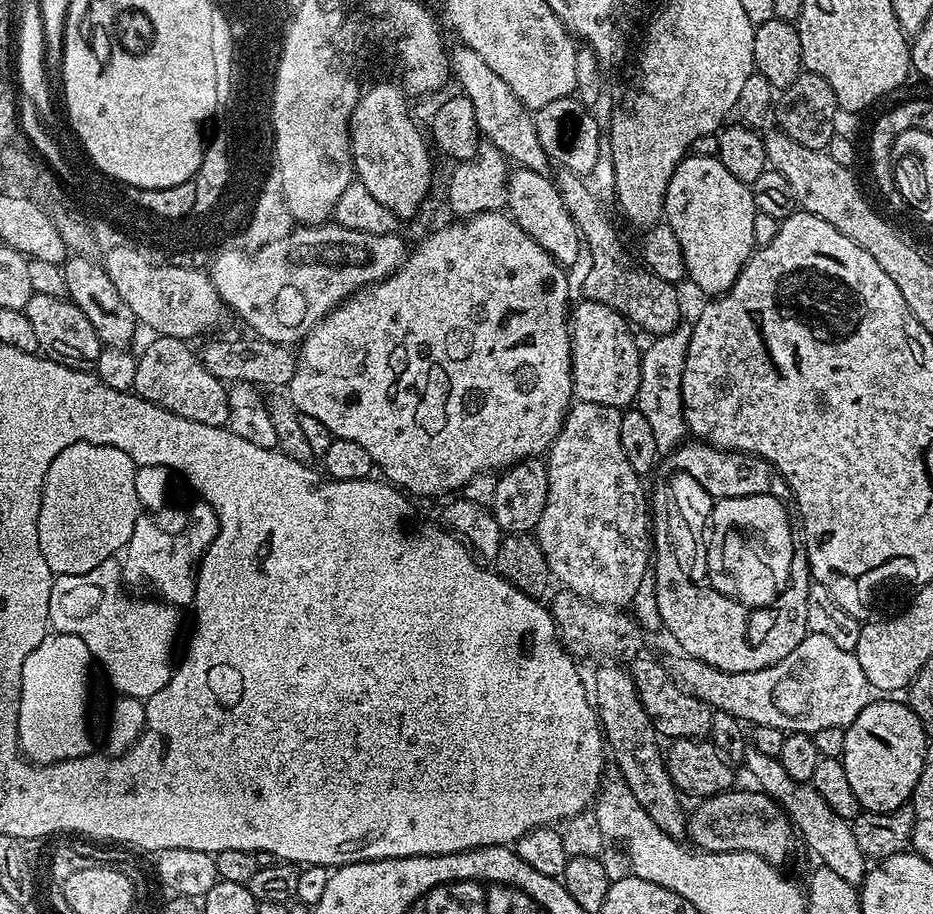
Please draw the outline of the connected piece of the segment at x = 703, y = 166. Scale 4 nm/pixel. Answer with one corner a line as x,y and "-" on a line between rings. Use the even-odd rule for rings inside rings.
687,155
674,170
664,195
663,219
678,238
678,246
682,246
682,258
687,279
697,284
701,293
715,298
728,291
738,278
738,274
746,266
757,247
756,220
758,213
749,185
742,183
726,166
722,166
719,156

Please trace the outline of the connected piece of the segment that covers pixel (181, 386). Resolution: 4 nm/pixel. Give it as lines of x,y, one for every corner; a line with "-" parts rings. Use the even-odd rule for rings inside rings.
157,335
144,348
144,353
136,356
134,370
134,386
131,391
141,396
146,402
154,402
162,410
170,410
170,414
178,414
178,418
186,418
190,422
202,422
202,426
225,427
228,423
230,406
228,405
228,388
224,381
214,378
210,370
206,370
203,360
194,351
187,339

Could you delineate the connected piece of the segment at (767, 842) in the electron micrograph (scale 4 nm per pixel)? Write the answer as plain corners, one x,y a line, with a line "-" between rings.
729,790
699,801
688,816
687,835
701,852
749,852
780,866
792,852
794,827
787,813
764,792

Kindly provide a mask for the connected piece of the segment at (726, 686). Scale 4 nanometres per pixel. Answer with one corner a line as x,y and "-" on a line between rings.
808,633
802,642
782,658
781,662
774,666
763,667
762,670
726,672
718,671
709,664
692,657
677,656
671,663
667,663
668,673
673,682
684,693
698,698
715,711
731,714
741,723
752,726
773,726
782,729
785,733
804,732
812,735
818,730
827,727
847,729
854,718
872,700
872,687
866,674
862,671
855,653
839,649
829,637
822,634

